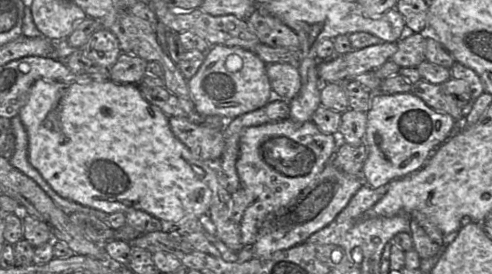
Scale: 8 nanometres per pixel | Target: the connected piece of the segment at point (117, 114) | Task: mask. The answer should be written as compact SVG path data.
M39 79L31 86L26 104L20 109L18 117L23 123L28 137L28 161L42 175L51 188L65 199L111 214L132 209L143 210L161 221L178 222L197 218L208 213L213 195L218 190L216 171L205 161L192 153L172 132L169 116L159 107L149 103L141 94L137 84L92 81L88 83L66 82Z

